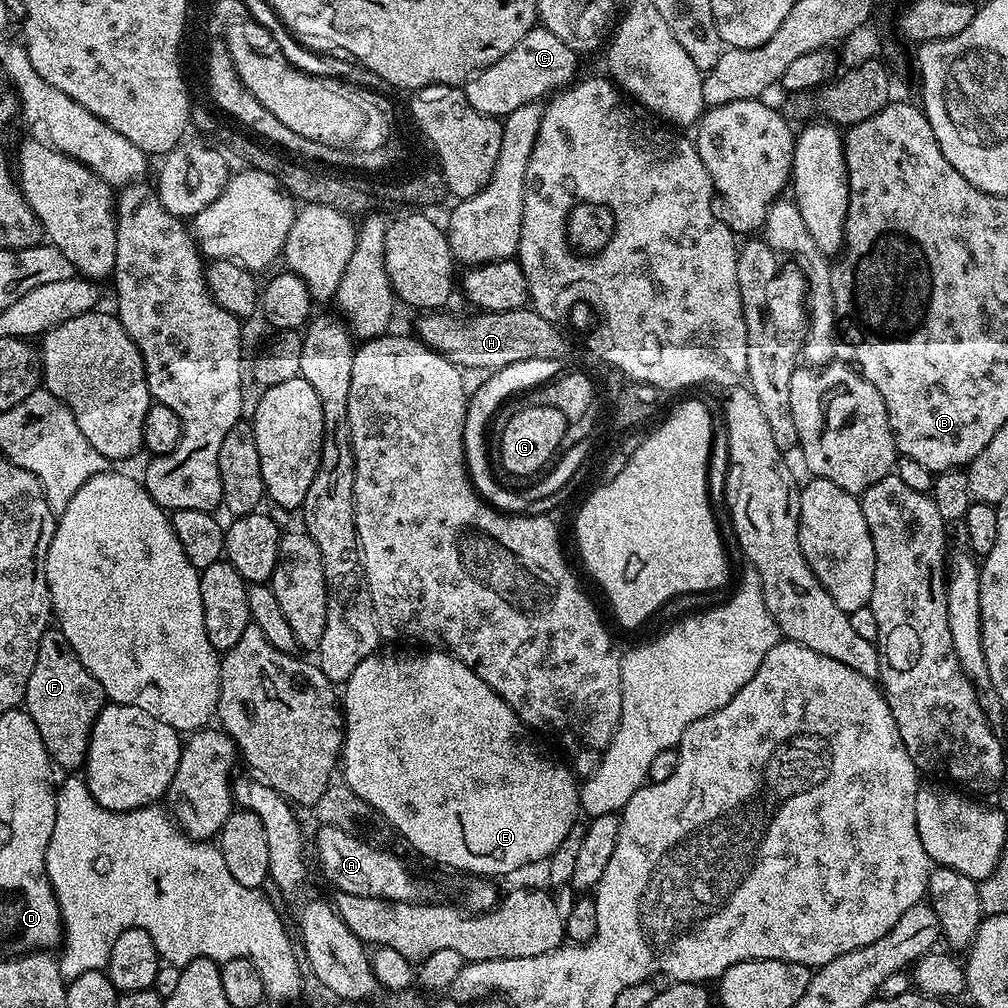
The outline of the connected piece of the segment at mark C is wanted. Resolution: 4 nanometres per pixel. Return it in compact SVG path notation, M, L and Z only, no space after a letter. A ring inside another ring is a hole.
M535 26L522 38L522 42L518 42L518 46L514 46L514 50L502 54L498 62L471 76L463 85L464 93L474 110L487 116L505 118L517 110L518 106L539 101L571 85L577 79L576 60L578 53L566 46L566 42L558 38L558 34L554 34L549 28Z

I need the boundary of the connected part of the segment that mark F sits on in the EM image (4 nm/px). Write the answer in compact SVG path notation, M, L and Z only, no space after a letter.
M50 626L38 642L38 654L34 658L34 670L30 670L30 678L26 682L22 707L30 714L30 718L34 718L34 726L38 726L38 734L42 734L42 742L57 769L83 769L84 760L88 756L92 727L105 703L104 687L92 677L86 666L82 666L82 658L74 654L74 646L70 646L66 634L62 634L59 627Z

